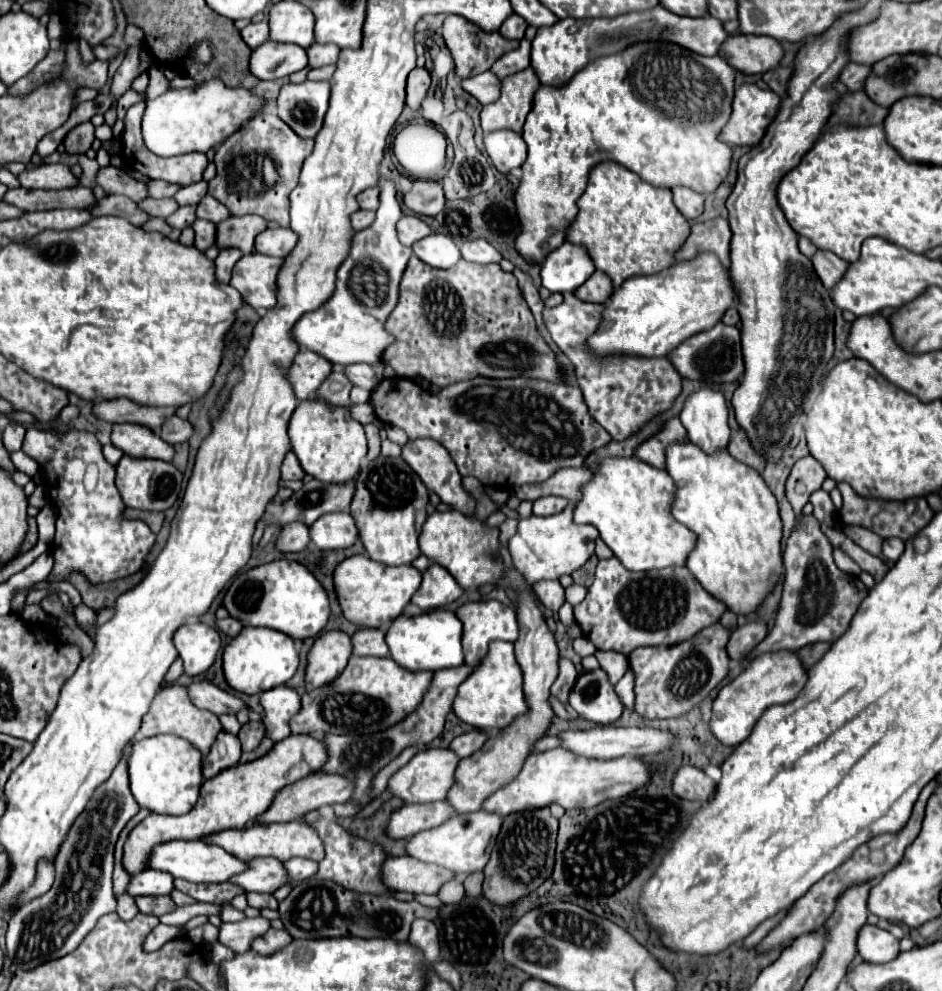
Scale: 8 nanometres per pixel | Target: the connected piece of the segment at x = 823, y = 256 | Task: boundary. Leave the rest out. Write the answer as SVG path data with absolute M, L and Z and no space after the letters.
M818 250L812 256L812 264L814 264L814 270L816 270L818 278L824 282L826 288L834 286L842 278L844 270L848 268L848 262L842 260L842 258L838 258L830 250Z

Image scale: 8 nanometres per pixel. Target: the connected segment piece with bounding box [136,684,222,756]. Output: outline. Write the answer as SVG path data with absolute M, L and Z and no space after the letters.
M166 684L154 698L148 714L142 718L142 726L136 734L136 740L140 738L148 738L148 736L158 736L158 734L176 734L184 740L188 740L194 748L198 748L204 756L208 754L212 742L216 740L216 734L222 730L220 722L218 722L218 716L208 712L208 710L200 710L196 708L188 694L186 694L186 688L180 686L180 684Z

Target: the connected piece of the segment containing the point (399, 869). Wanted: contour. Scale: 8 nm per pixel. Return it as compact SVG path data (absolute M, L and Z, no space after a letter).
M410 856L386 858L380 874L382 882L388 888L412 892L412 894L436 894L440 886L454 876L456 876L454 872L442 866L424 864Z

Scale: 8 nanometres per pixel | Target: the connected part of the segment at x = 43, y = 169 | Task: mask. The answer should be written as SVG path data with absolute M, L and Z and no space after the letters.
M42 164L32 170L24 170L18 176L20 186L24 188L44 188L44 190L62 190L76 186L76 176L64 164Z

